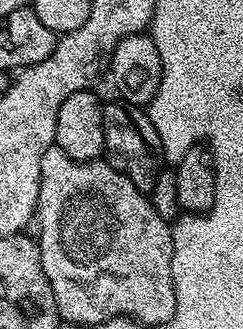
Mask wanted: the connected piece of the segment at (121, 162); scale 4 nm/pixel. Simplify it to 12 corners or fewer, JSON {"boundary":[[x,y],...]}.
{"boundary":[[103,108],[105,158],[140,192],[164,169],[146,109]]}

